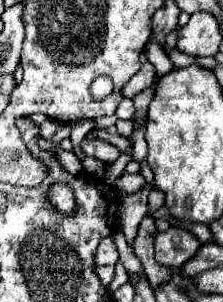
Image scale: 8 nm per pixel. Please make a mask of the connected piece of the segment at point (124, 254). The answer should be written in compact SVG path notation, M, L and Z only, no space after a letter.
M119 229L119 231L115 231L115 233L113 233L113 239L115 239L117 253L119 253L119 259L121 259L121 263L125 265L125 269L127 269L129 273L139 273L141 277L145 277L145 273L143 273L143 267L141 267L141 261L139 261L139 259L133 255L131 247L127 245L125 233Z

